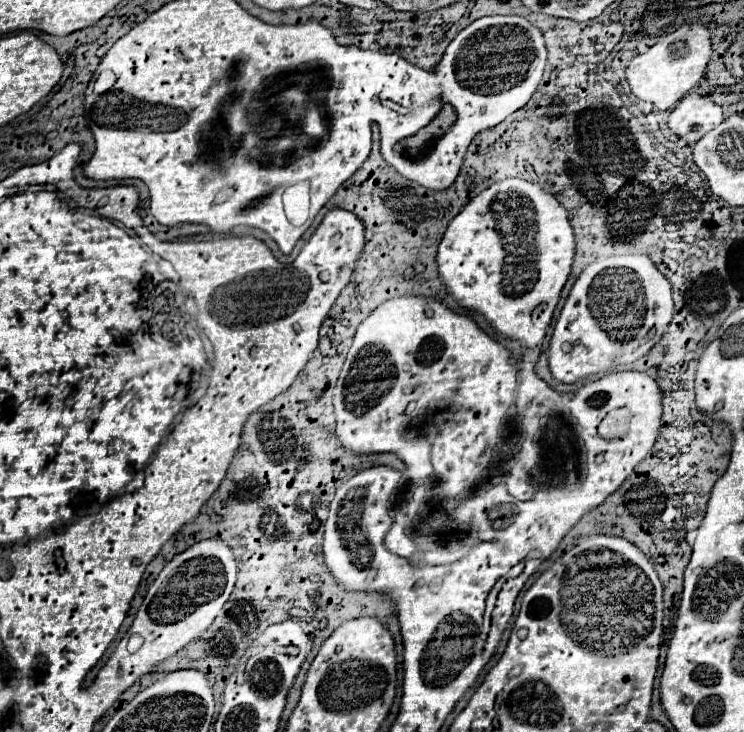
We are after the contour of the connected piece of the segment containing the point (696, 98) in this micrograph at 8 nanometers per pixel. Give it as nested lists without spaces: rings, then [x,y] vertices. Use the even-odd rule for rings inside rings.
[[[686,95],[668,117],[668,127],[688,145],[700,141],[722,123],[722,107],[702,95]]]

